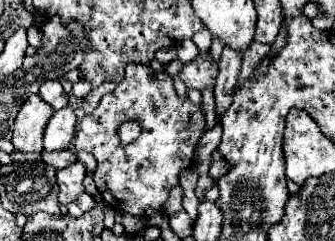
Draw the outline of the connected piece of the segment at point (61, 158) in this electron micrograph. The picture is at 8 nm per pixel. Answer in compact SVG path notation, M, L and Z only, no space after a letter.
M66 149L66 151L56 151L56 153L46 153L46 151L42 151L42 159L44 159L48 165L56 167L56 169L68 167L70 163L78 161L76 155L74 155L70 149Z

